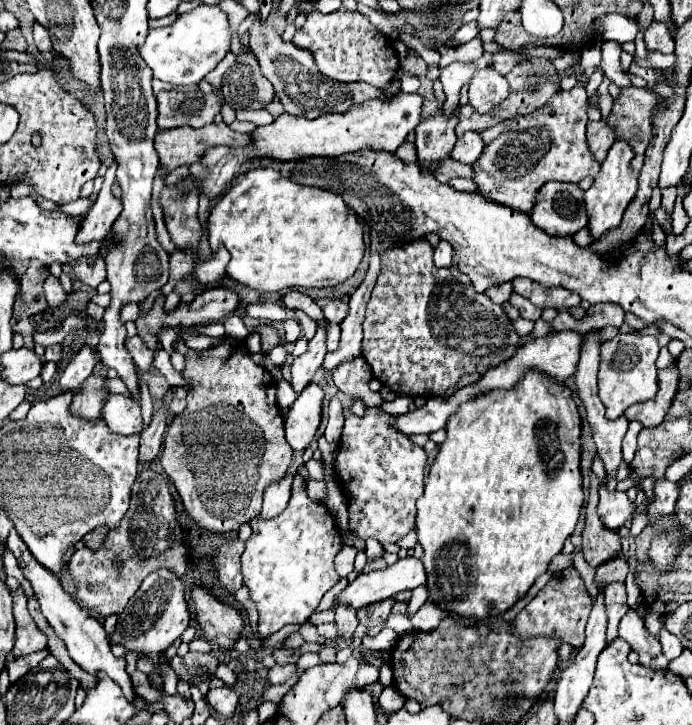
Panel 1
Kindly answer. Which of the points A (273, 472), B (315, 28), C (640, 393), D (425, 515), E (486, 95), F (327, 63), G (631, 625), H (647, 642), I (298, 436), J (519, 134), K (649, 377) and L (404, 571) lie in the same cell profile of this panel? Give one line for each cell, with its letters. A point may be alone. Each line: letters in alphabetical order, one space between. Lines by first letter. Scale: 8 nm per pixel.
A
B F
C K
D
E
G H
I
J
L

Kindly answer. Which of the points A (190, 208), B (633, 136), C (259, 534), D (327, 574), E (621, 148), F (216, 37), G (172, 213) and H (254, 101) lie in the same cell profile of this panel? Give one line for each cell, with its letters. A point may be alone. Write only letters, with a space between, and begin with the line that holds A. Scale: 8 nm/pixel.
A G
B
C D
E
F
H

